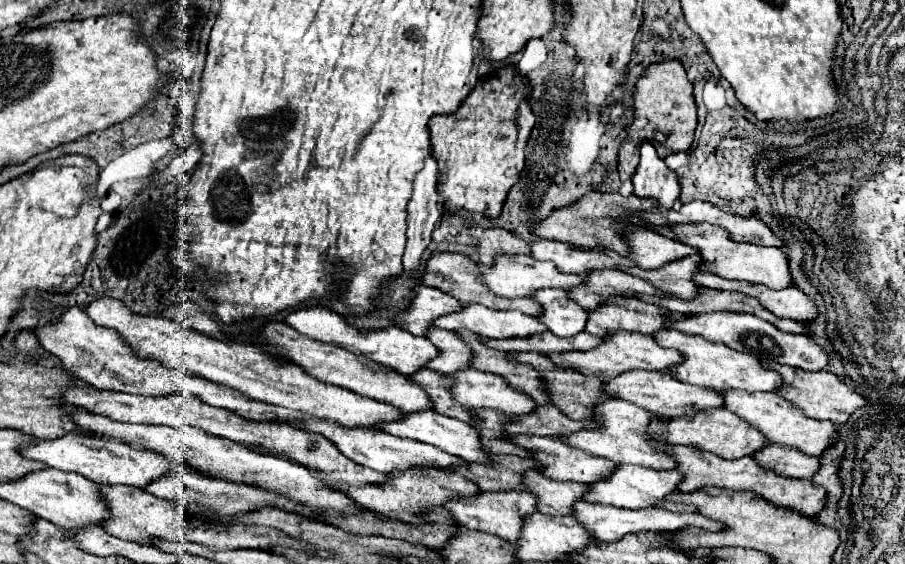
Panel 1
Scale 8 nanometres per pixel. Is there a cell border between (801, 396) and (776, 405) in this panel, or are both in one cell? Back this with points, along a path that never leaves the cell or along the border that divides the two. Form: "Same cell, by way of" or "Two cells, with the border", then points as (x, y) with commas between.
Two cells, with the border (776, 391), (782, 398), (796, 405), (796, 408), (799, 408), (804, 413), (804, 416), (814, 420), (829, 420), (837, 425)

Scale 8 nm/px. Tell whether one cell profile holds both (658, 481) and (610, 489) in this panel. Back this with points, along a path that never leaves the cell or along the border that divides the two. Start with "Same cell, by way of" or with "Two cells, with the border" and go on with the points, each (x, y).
Same cell, by way of (619, 482)

